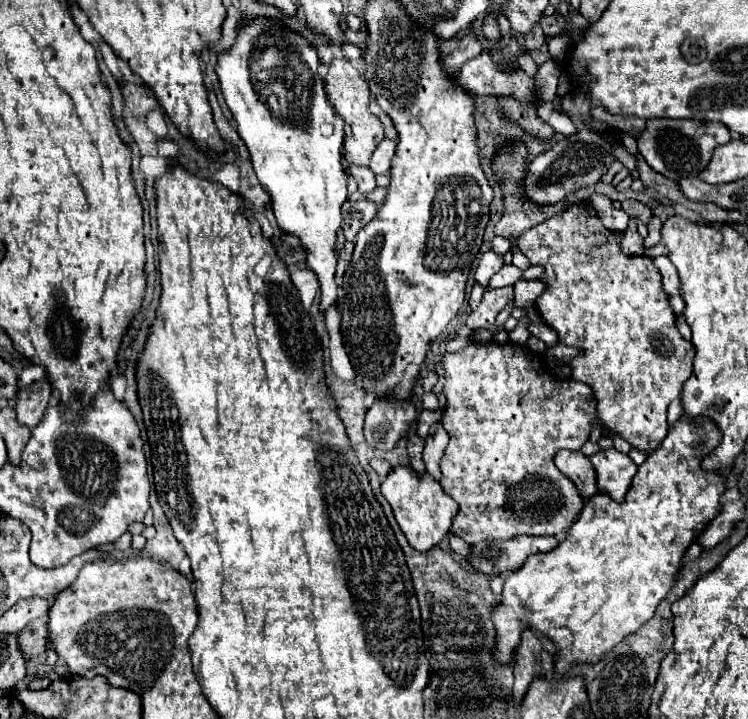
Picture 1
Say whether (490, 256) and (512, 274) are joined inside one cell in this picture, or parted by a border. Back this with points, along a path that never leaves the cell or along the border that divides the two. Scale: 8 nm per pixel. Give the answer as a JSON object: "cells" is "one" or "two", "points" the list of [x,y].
{"cells":"two","points":[[488,287],[489,281],[491,281],[492,276],[494,276],[496,272],[499,272],[505,265]]}

